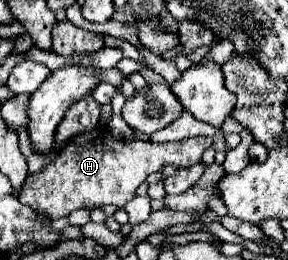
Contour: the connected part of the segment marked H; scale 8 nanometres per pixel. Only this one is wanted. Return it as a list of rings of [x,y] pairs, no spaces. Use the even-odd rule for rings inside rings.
[[[99,124],[91,132],[83,132],[83,134],[73,136],[71,140],[67,140],[67,144],[57,152],[57,156],[53,158],[51,164],[47,164],[39,172],[27,176],[27,180],[19,192],[19,200],[23,204],[43,212],[45,216],[53,216],[53,220],[69,216],[73,210],[79,210],[79,208],[93,210],[93,208],[105,206],[105,204],[115,204],[115,206],[123,208],[129,200],[135,198],[135,190],[147,180],[149,174],[159,172],[165,166],[189,168],[193,164],[199,164],[203,152],[211,144],[213,144],[213,140],[209,136],[193,136],[193,138],[185,138],[185,140],[177,140],[177,142],[163,142],[163,144],[143,142],[143,140],[123,140],[123,138],[115,138],[113,132],[109,130],[109,126]]]

